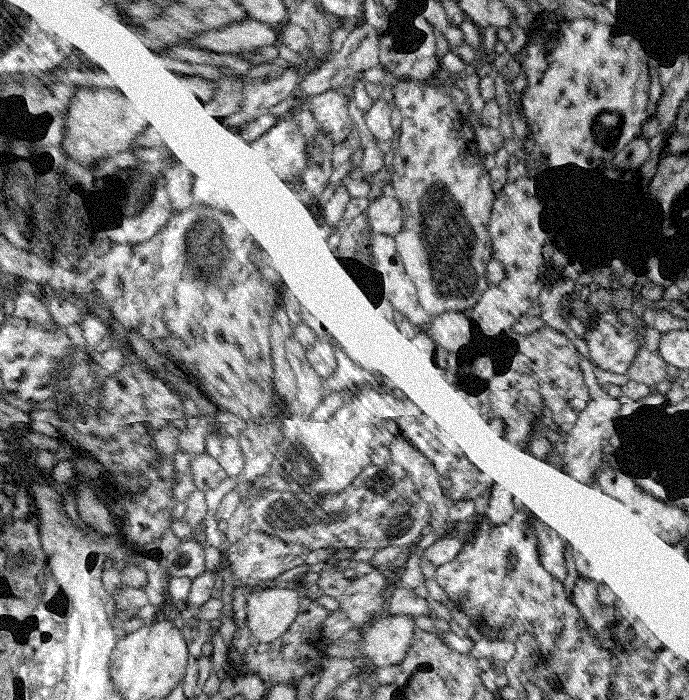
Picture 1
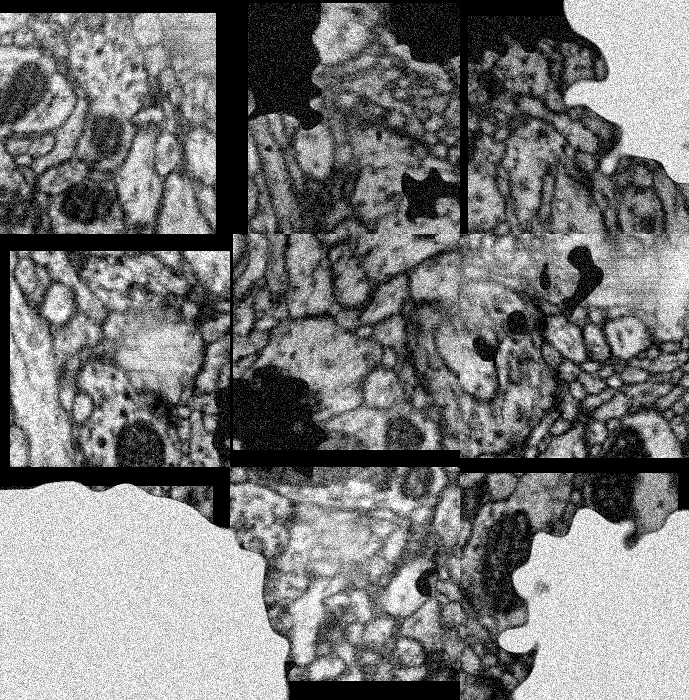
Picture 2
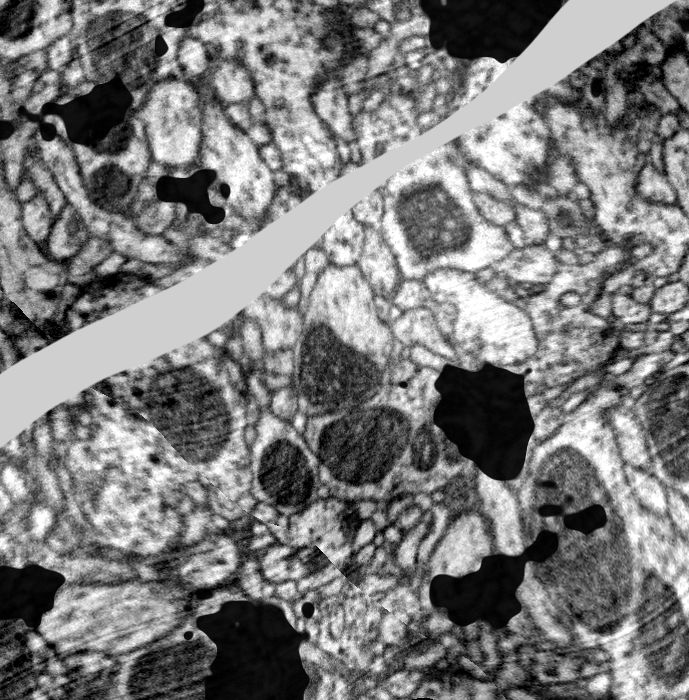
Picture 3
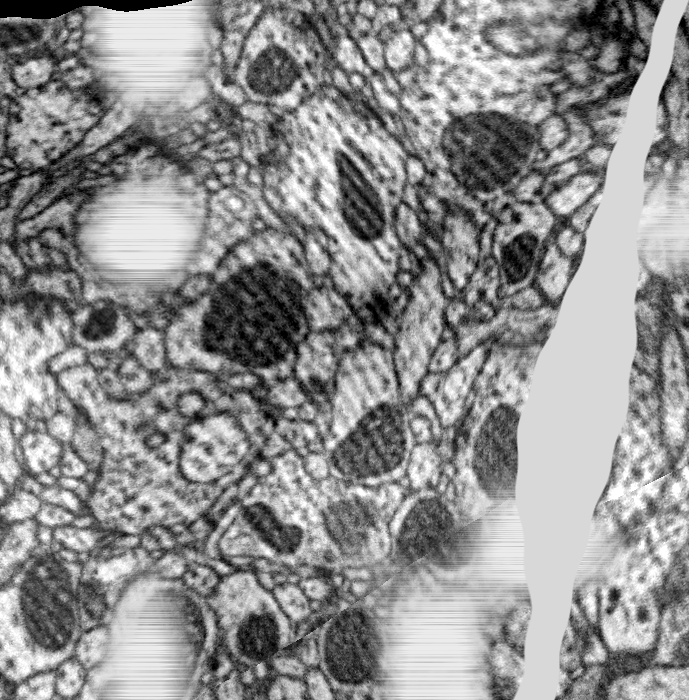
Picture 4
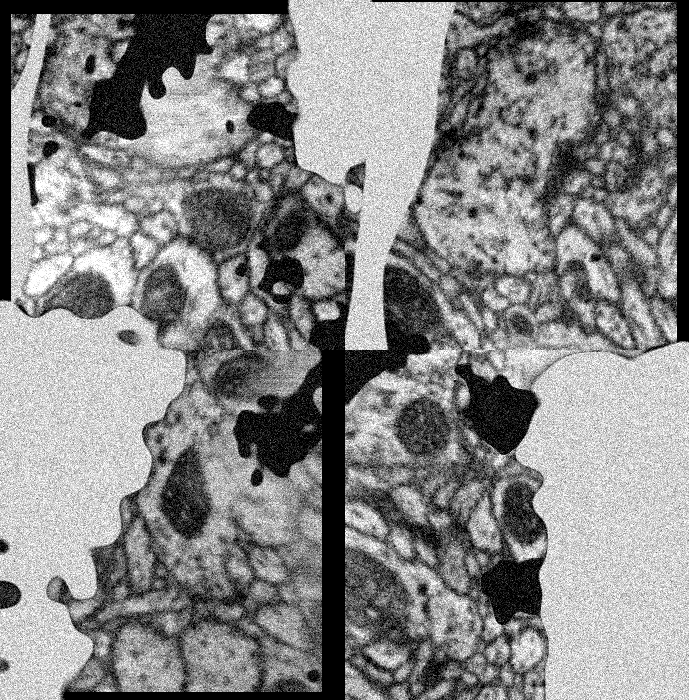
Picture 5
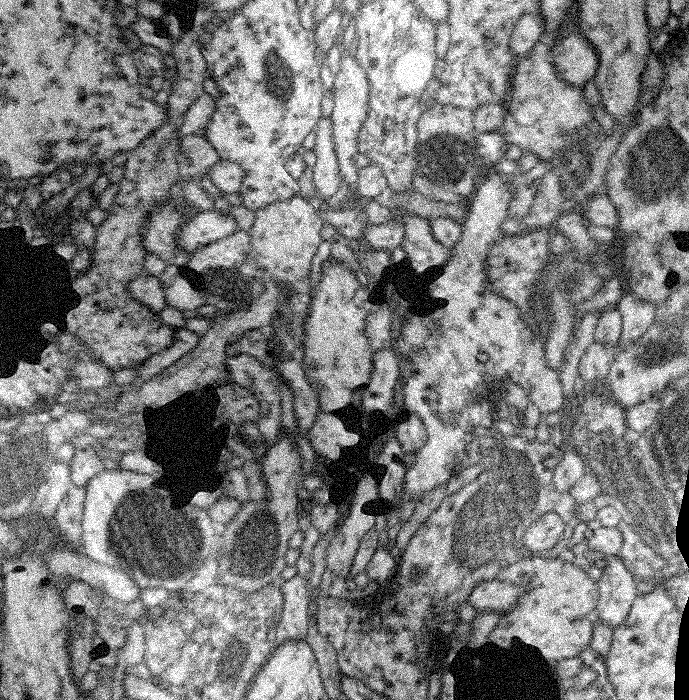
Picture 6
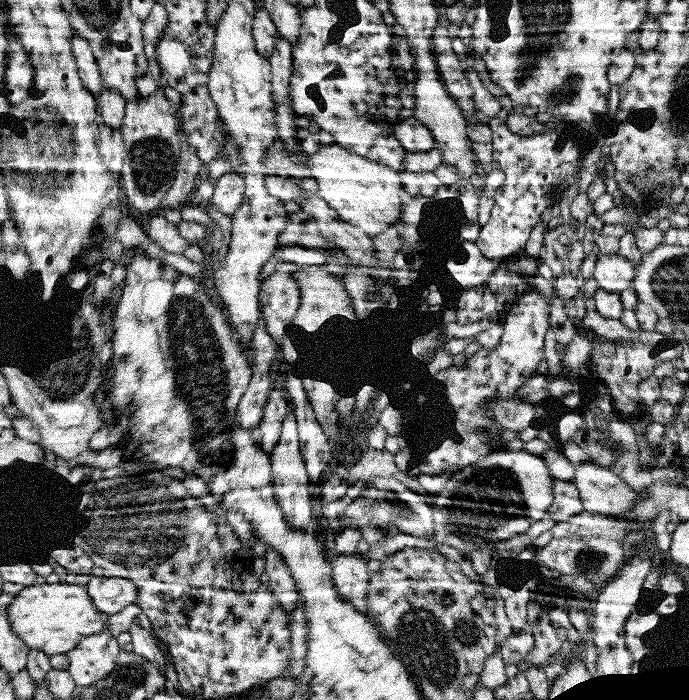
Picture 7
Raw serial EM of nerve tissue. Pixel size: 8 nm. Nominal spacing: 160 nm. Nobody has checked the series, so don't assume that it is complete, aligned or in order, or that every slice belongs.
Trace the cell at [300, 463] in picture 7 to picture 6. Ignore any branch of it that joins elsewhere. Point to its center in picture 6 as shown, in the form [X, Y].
[342, 553]

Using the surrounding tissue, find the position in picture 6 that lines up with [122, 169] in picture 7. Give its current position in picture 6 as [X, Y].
[482, 151]

